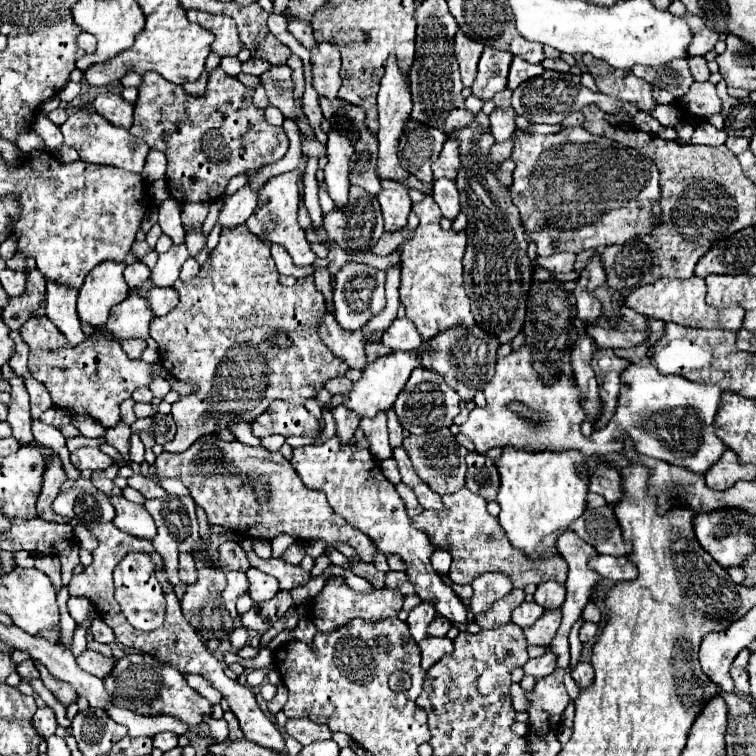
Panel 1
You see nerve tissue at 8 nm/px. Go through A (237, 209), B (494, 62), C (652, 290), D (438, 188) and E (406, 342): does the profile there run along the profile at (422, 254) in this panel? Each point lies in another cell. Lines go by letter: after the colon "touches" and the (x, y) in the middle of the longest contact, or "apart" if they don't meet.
A: apart
B: apart
C: apart
D: touches (437, 204)
E: touches (415, 327)

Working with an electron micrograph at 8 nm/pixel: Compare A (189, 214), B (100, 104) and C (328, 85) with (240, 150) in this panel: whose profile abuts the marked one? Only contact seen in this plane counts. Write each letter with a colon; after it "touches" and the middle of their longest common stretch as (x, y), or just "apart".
A: touches (196, 201)
B: touches (132, 116)
C: apart

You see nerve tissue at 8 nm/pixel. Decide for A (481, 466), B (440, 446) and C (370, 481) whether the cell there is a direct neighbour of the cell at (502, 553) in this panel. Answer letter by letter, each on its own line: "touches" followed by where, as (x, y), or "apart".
A: touches (476, 494)
B: touches (453, 492)
C: touches (422, 531)

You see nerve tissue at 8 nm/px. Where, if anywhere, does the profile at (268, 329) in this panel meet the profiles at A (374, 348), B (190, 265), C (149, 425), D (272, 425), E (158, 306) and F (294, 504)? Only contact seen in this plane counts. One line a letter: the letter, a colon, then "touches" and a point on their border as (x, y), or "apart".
A: apart
B: touches (189, 280)
C: touches (175, 430)
D: touches (271, 402)
E: touches (174, 307)
F: touches (191, 444)

